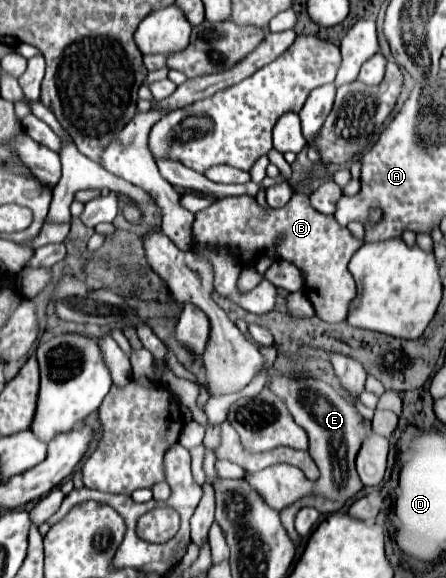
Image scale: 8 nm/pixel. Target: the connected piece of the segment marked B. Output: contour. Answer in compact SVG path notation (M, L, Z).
M294 193L292 199L278 209L264 209L254 197L224 197L210 207L198 211L192 223L192 237L198 245L216 245L226 249L242 267L254 265L268 251L276 251L280 261L298 265L306 281L306 297L310 299L316 317L326 323L346 321L350 301L356 297L356 285L348 271L348 261L364 241L352 237L346 227L340 227L334 215L322 215L312 205L306 193Z

